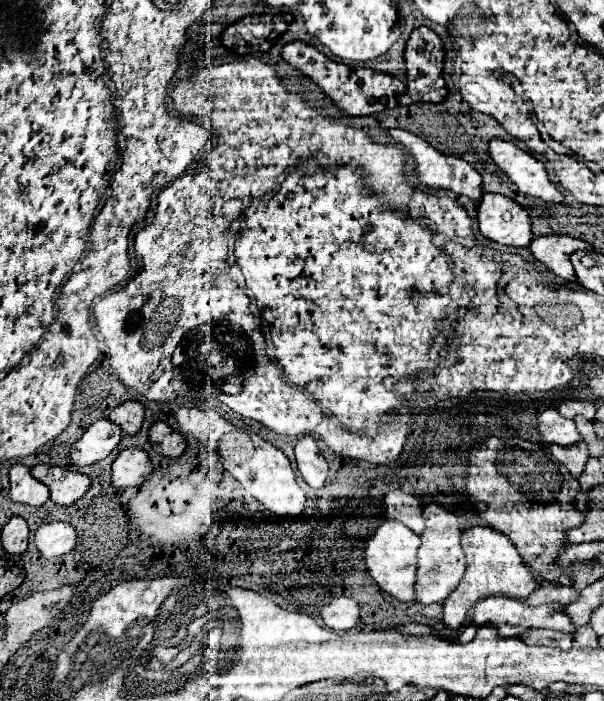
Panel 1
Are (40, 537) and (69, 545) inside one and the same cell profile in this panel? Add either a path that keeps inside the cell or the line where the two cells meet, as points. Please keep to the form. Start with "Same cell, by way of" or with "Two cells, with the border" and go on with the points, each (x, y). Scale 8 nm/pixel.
Same cell, by way of (56, 537)

